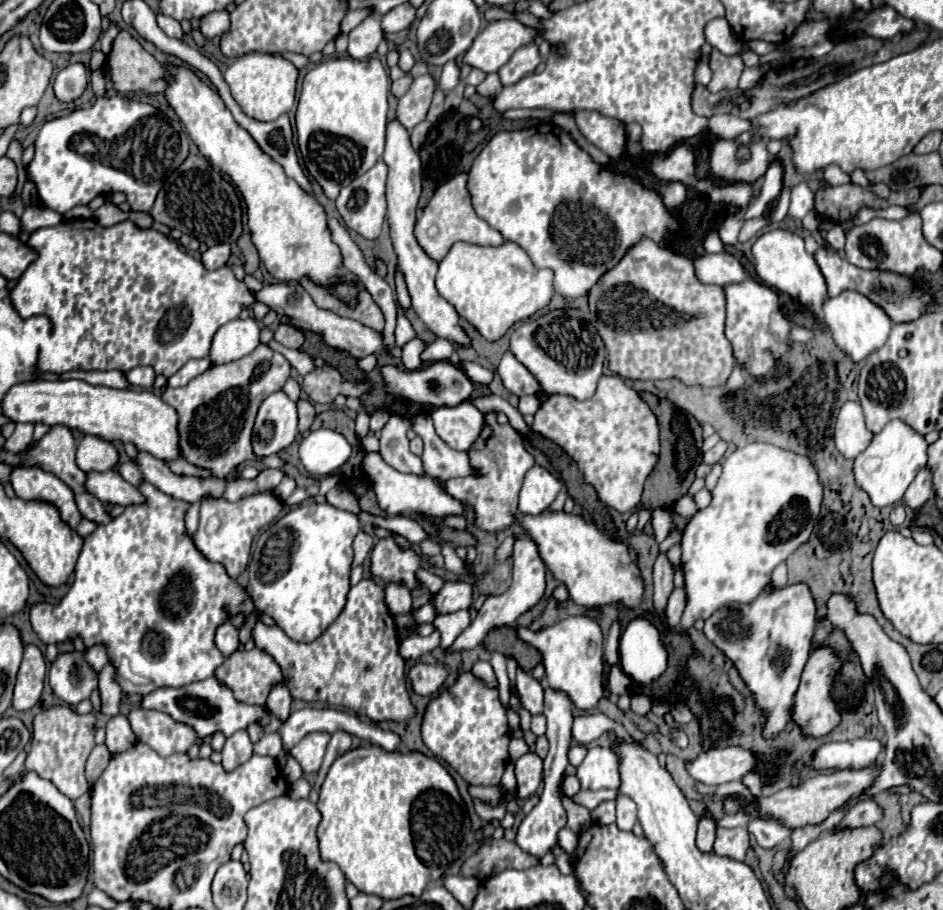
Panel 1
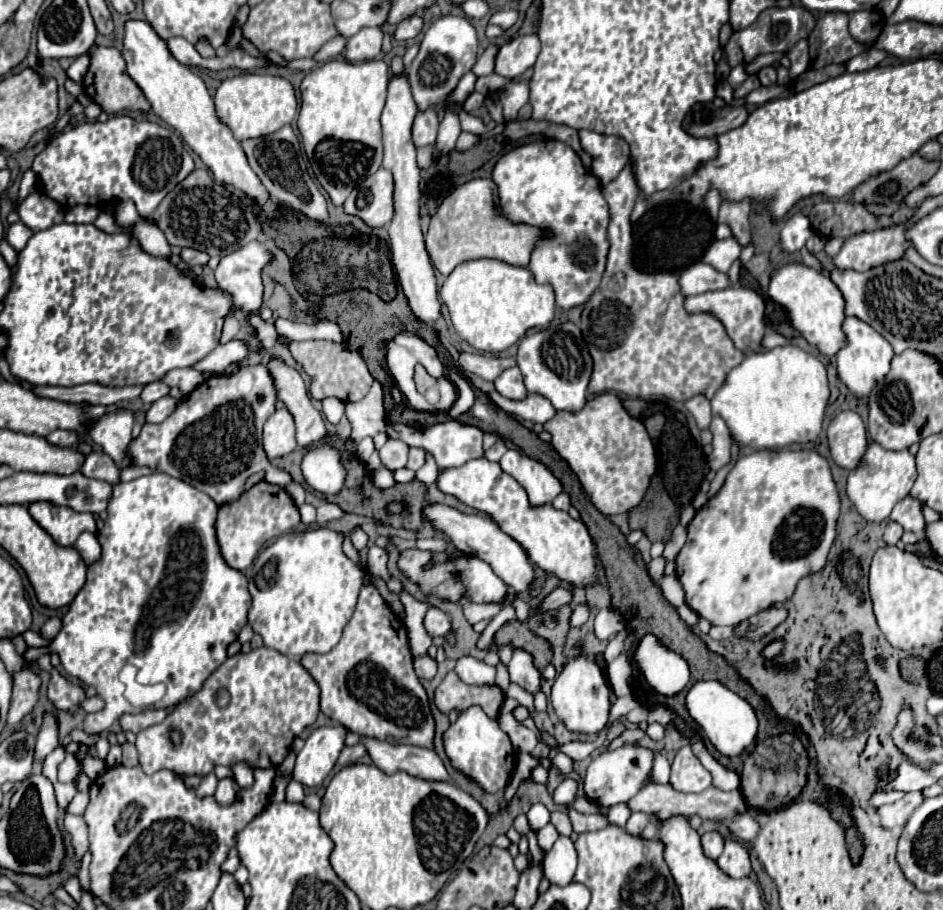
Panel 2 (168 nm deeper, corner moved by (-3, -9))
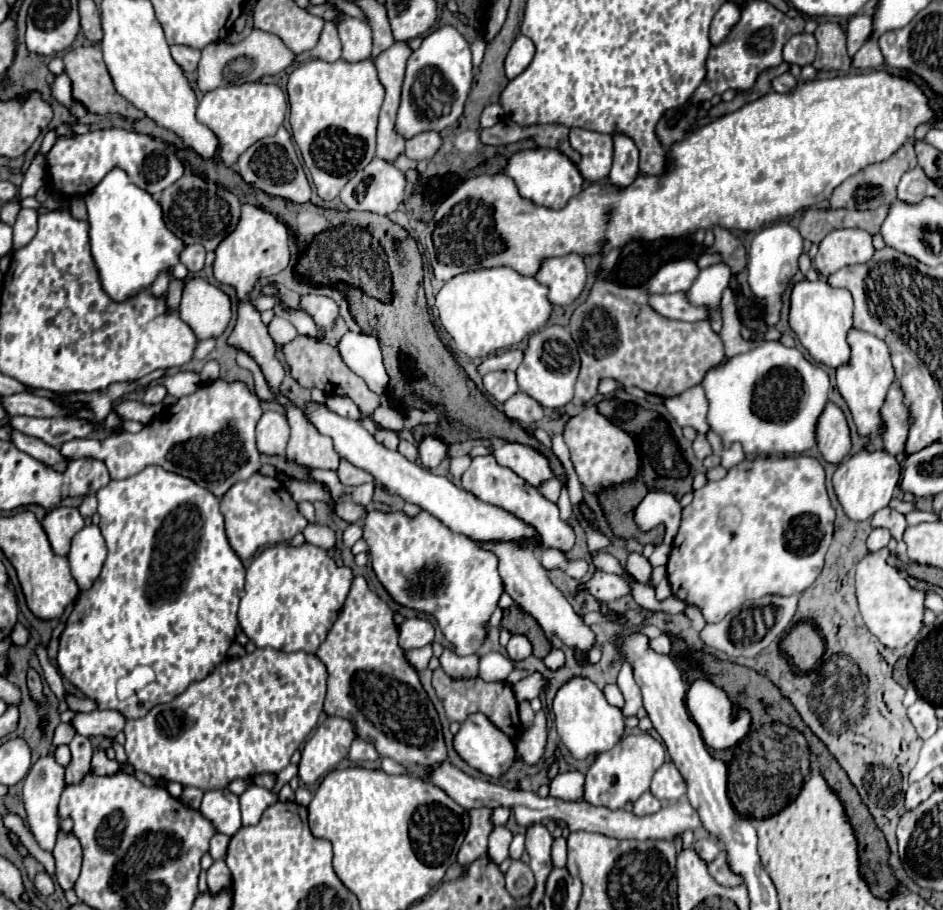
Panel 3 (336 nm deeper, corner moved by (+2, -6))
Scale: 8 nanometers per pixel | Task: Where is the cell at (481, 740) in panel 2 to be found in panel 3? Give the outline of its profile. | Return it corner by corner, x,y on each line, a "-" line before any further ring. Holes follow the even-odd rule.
476,712
476,714
470,714
462,724
460,724
460,730
454,734
454,750
460,754
460,758
480,770
482,774
490,776
490,778
500,778
516,760
516,750
514,750
514,744
512,740
500,732
484,714

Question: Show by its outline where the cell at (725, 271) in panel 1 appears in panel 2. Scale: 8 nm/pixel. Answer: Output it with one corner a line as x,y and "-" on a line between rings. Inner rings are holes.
695,263
679,273
679,287
683,295
699,295
715,289
727,289
729,279
707,263

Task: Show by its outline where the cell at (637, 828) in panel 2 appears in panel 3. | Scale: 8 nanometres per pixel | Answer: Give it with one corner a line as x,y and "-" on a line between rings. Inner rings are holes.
644,792
636,802
634,802
634,814
636,816
648,816
654,814
656,810
662,808
662,802
652,794
652,792

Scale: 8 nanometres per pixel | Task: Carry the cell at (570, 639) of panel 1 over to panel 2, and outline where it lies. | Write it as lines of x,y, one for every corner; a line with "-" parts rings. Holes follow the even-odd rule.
579,655
579,657
573,657
563,667
563,671
557,675
557,679
553,683
553,693
551,693
551,705
557,713
557,717
563,719
563,723
569,731
595,735
607,727
609,709
611,709
609,695
611,695
611,691
609,691
603,671
597,667
597,663
587,661
583,655

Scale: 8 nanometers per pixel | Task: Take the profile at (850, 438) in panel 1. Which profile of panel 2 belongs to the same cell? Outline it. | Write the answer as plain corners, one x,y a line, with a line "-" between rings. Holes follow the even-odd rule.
841,411
827,427
827,441
833,461
843,469
855,469
867,449
867,435
855,411

